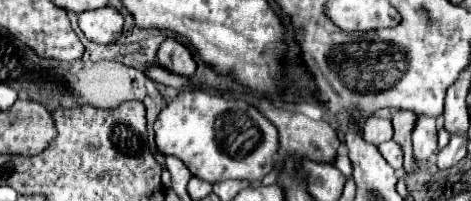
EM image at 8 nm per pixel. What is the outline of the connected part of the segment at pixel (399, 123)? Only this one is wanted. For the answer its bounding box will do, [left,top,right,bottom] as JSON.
[392,110,418,172]

